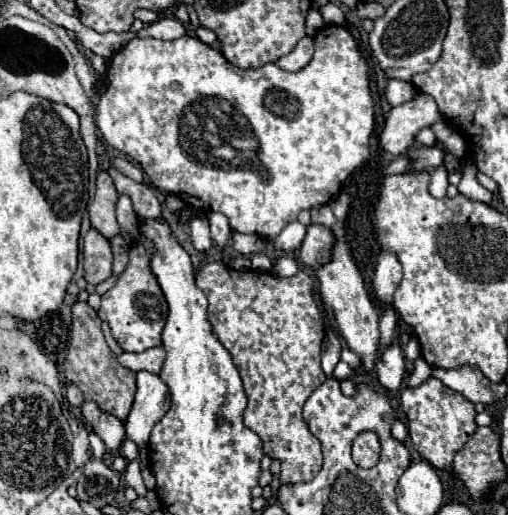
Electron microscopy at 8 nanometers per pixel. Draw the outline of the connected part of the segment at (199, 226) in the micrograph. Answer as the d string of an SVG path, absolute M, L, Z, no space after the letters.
M191 219L189 223L189 235L191 235L191 243L197 251L207 251L213 245L211 239L211 229L209 229L209 221L207 219Z

